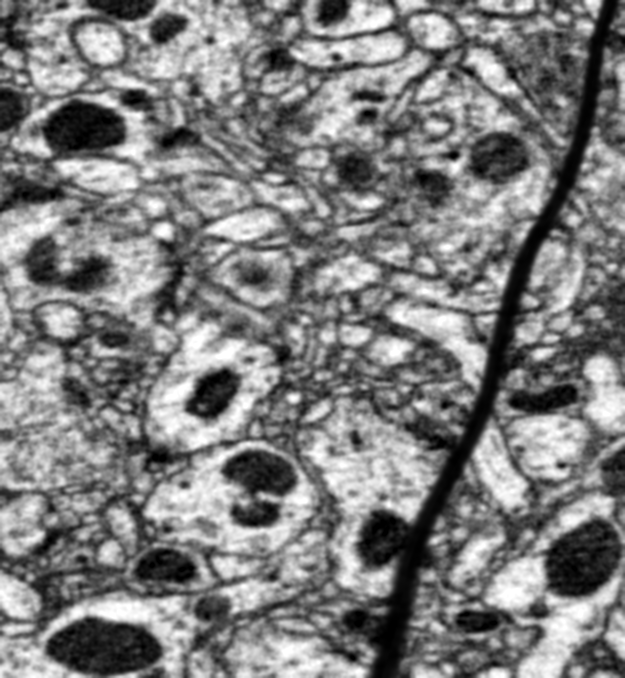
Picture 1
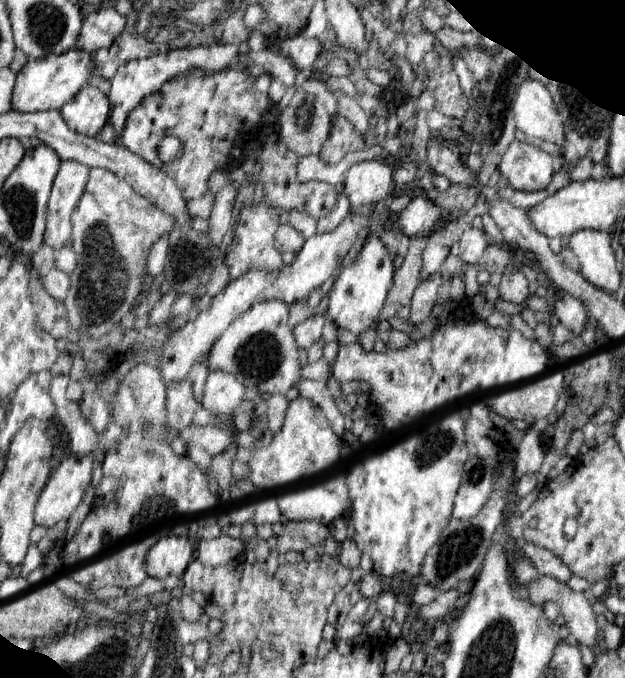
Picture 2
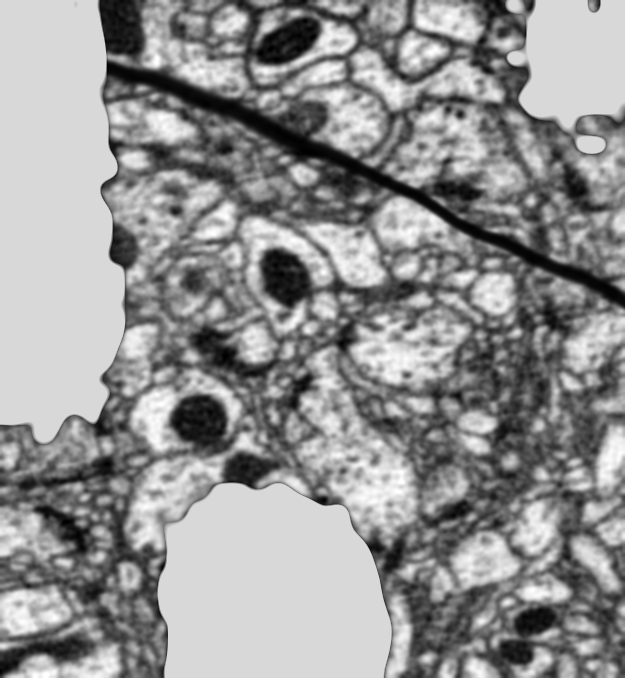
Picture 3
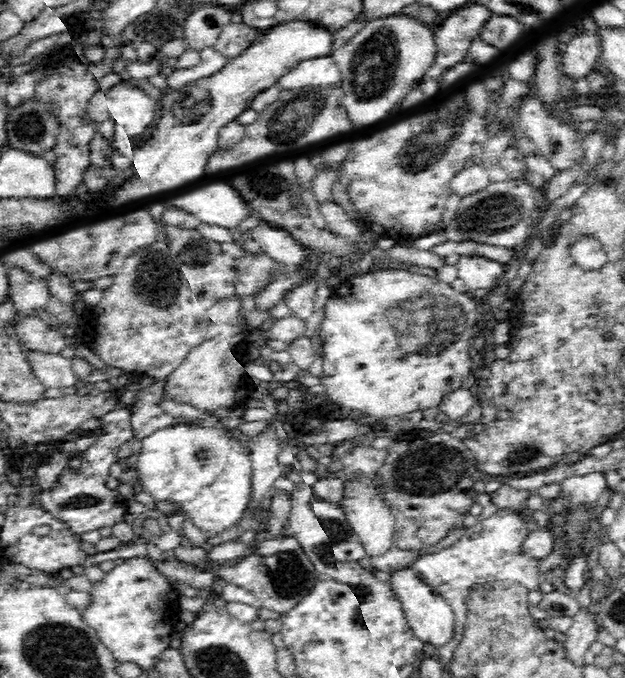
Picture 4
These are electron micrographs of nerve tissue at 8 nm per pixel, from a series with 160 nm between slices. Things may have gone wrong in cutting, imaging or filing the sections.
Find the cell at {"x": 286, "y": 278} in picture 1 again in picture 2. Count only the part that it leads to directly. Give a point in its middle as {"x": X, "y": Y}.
{"x": 224, "y": 394}

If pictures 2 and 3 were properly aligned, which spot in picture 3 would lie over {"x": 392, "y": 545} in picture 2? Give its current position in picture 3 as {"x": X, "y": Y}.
{"x": 151, "y": 508}

